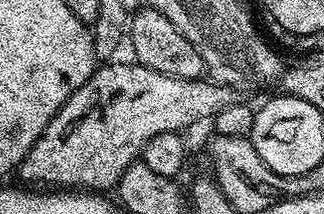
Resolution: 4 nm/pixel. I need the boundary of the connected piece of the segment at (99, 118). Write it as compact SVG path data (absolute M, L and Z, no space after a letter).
M110 61L105 65L99 66L94 74L90 76L90 80L84 85L80 85L80 89L76 89L68 97L68 101L56 113L56 117L52 117L52 121L44 129L44 133L36 141L36 145L32 145L30 152L24 157L24 161L19 165L16 172L17 178L23 179L21 182L26 185L38 185L34 183L43 183L46 189L81 189L87 193L106 193L117 188L120 177L124 173L124 169L128 169L128 165L132 165L141 156L143 147L148 141L152 141L152 137L156 137L160 133L179 133L185 132L185 127L190 127L193 123L198 123L201 119L206 121L213 120L216 113L220 113L223 109L228 109L228 105L236 102L236 91L233 87L226 87L222 83L216 83L209 78L201 79L177 79L176 77L168 77L164 73L156 73L152 69L143 67L137 61L129 61L130 63L118 63L119 61Z

